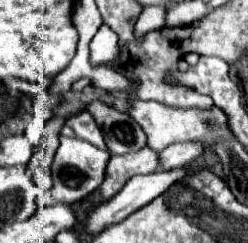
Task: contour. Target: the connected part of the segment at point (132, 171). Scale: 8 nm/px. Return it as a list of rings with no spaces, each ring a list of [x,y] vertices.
[[[145,146],[139,152],[125,154],[125,156],[111,156],[105,168],[105,180],[99,188],[101,198],[109,200],[113,198],[129,178],[137,174],[151,174],[159,166],[157,152],[153,152],[149,146]]]

